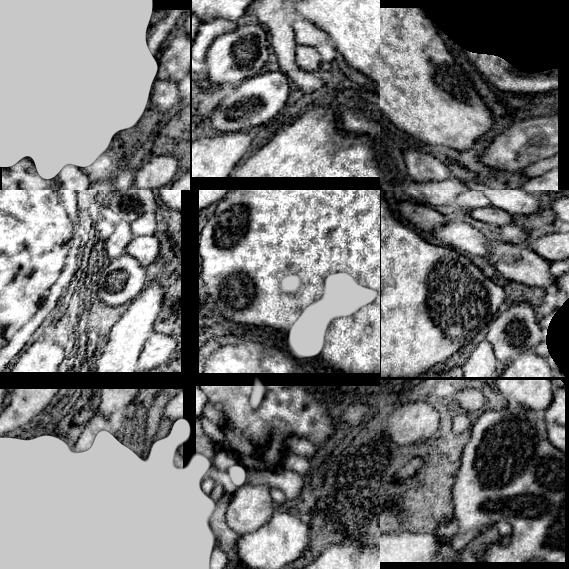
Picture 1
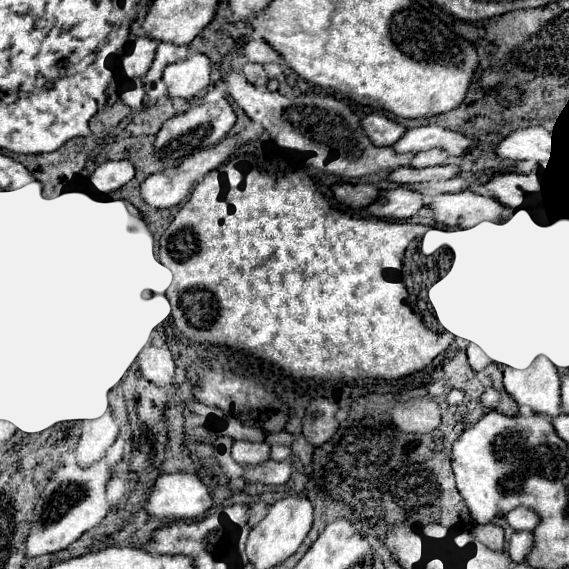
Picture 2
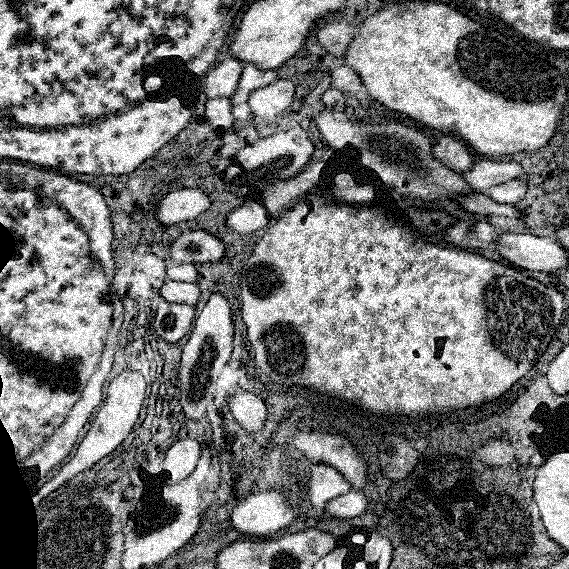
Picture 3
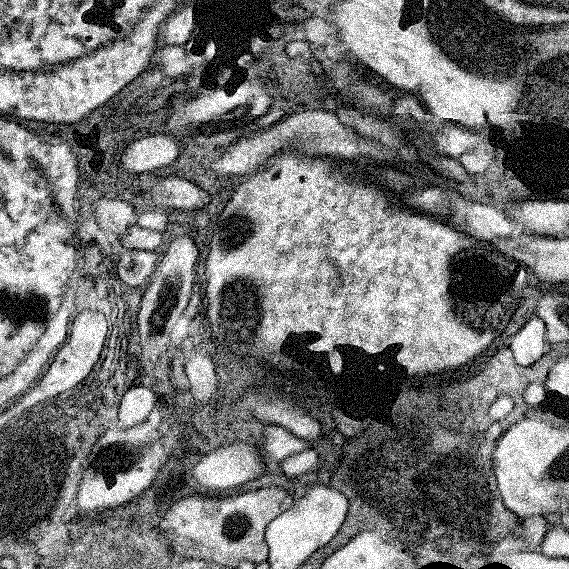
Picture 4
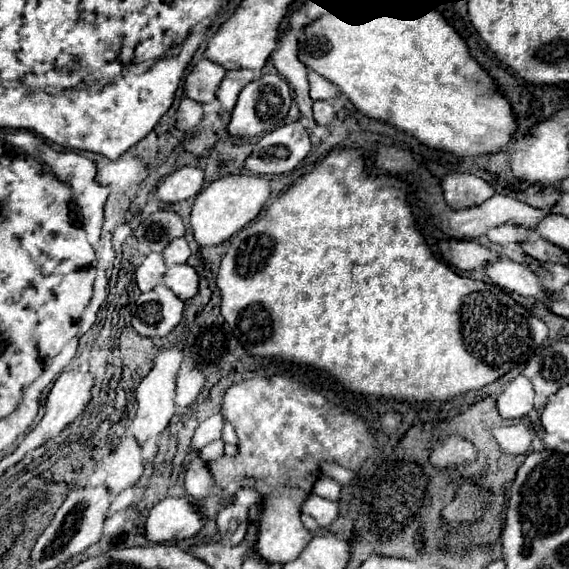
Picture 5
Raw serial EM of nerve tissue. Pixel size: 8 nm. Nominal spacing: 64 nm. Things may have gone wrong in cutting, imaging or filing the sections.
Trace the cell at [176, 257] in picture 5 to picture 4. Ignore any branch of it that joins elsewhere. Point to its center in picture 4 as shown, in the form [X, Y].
[153, 220]

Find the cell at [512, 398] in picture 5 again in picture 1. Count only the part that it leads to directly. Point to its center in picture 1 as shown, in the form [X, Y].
[481, 367]

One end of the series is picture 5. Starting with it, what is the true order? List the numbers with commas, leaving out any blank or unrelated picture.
5, 1, 2, 3, 4

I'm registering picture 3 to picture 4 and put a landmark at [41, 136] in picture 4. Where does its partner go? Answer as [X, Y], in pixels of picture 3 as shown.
[91, 187]

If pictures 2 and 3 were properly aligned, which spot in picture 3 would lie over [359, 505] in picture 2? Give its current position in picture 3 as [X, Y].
[445, 549]

